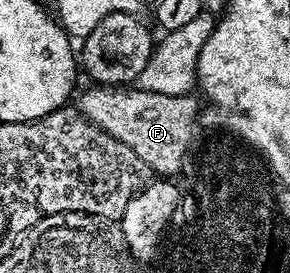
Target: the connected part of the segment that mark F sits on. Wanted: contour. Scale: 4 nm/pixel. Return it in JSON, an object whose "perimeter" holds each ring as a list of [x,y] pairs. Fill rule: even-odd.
{"perimeter":[[[90,87],[76,97],[76,108],[96,127],[108,131],[120,143],[132,147],[146,166],[158,175],[174,175],[182,169],[186,152],[198,125],[197,96],[156,95],[137,87]]]}

